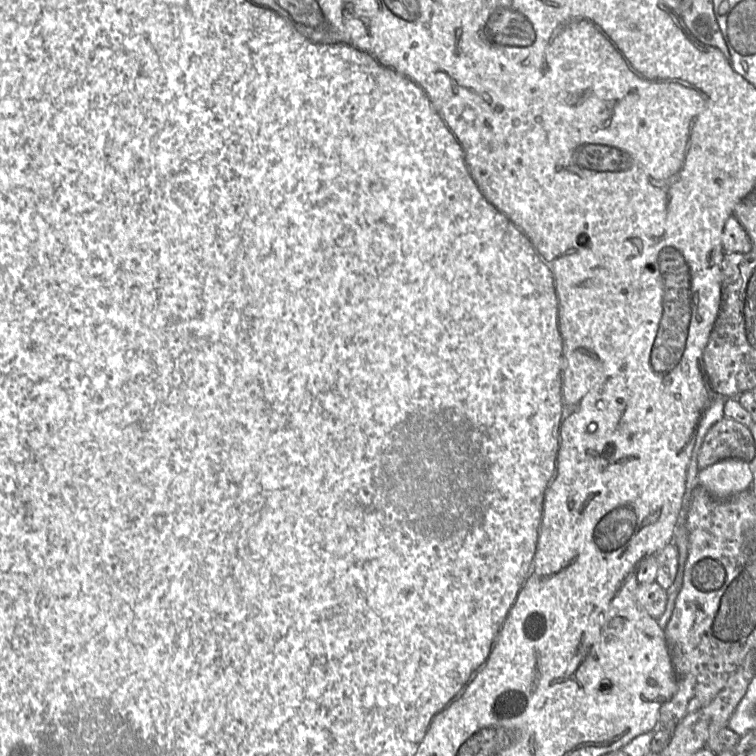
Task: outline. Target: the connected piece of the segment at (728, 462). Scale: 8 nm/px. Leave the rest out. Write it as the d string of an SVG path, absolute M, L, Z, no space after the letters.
M724 459L698 472L699 485L712 496L727 499L750 489L753 474L750 463L742 459Z

